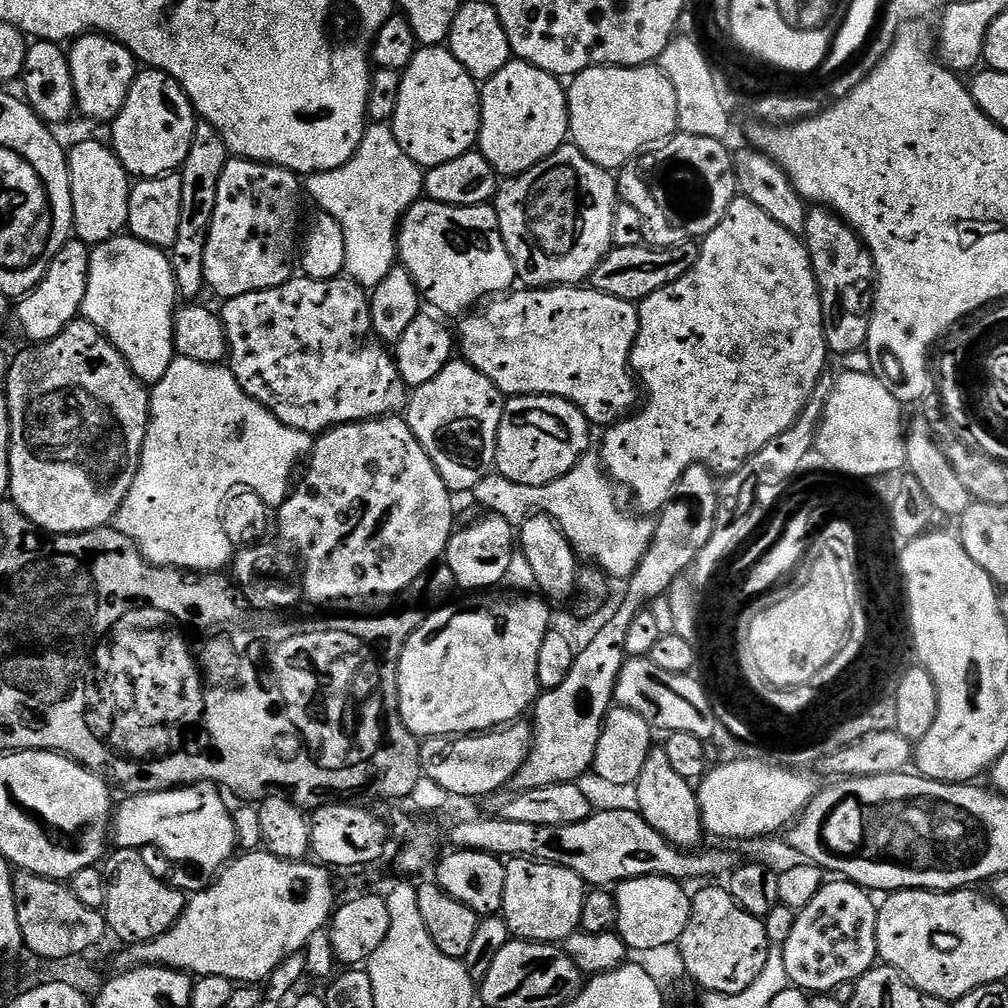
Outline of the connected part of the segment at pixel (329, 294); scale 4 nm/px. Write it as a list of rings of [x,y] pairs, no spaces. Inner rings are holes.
[[[301,275],[299,278],[287,280],[282,286],[274,286],[273,288],[258,290],[241,296],[229,296],[223,301],[223,304],[224,308],[221,307],[219,313],[228,339],[227,363],[232,369],[238,386],[242,386],[242,390],[246,395],[257,400],[266,410],[273,412],[286,426],[309,434],[323,434],[329,428],[337,428],[339,424],[379,420],[382,416],[395,416],[405,411],[410,399],[410,389],[408,385],[402,382],[402,378],[398,374],[393,353],[386,350],[385,345],[376,337],[376,331],[370,318],[369,293],[352,280],[347,278],[311,280],[309,276]]]

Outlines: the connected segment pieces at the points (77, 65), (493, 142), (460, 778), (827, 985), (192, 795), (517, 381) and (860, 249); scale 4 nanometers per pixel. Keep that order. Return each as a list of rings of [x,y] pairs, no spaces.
[[[89,34],[71,41],[67,54],[79,115],[81,112],[88,120],[116,120],[138,71],[138,61],[132,51],[108,36]]]
[[[511,59],[498,74],[483,81],[480,94],[478,151],[504,178],[521,176],[569,139],[568,94],[565,85],[546,70],[525,60]]]
[[[513,722],[502,728],[493,728],[490,732],[455,738],[433,736],[420,745],[420,770],[423,775],[434,778],[434,782],[438,782],[449,797],[488,796],[499,788],[507,789],[511,785],[531,748],[532,725],[528,722]]]
[[[843,878],[829,879],[814,894],[813,900],[799,909],[794,926],[782,946],[782,959],[786,964],[788,983],[805,994],[831,994],[836,986],[855,982],[866,975],[878,960],[878,907],[877,901],[860,884]]]
[[[214,784],[129,795],[128,801],[115,809],[110,824],[115,847],[157,848],[166,859],[176,864],[189,864],[200,872],[219,873],[238,852],[232,812],[224,805],[223,798],[221,789]]]
[[[591,286],[525,287],[520,290],[524,292],[516,291],[489,299],[479,310],[467,313],[459,321],[458,348],[464,351],[463,359],[486,374],[505,397],[560,396],[578,406],[592,426],[611,426],[625,419],[637,407],[638,384],[630,371],[632,347],[640,325],[637,305],[597,292]]]
[[[824,206],[809,211],[802,239],[816,275],[824,319],[824,341],[828,343],[829,353],[848,356],[859,348],[861,351],[868,342],[876,279],[876,267],[867,246],[849,224]]]

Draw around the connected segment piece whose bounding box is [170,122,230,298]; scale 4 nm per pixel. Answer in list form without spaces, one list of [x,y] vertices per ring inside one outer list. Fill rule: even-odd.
[[[203,122],[197,123],[190,154],[179,173],[182,178],[182,218],[178,222],[178,238],[170,249],[174,282],[181,297],[196,298],[200,291],[205,291],[206,242],[210,222],[214,218],[214,206],[218,202],[218,182],[229,159],[226,142],[216,133],[216,128]]]

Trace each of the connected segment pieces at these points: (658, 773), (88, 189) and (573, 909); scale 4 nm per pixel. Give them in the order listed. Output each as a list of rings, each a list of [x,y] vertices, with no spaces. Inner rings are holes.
[[[663,746],[653,747],[650,755],[646,758],[646,766],[642,766],[642,774],[634,785],[636,791],[635,807],[641,816],[658,830],[671,844],[685,850],[692,850],[702,837],[702,821],[700,819],[700,806],[698,792],[686,778],[680,777],[670,767],[666,750]]]
[[[84,140],[68,152],[68,173],[72,187],[72,226],[75,235],[89,246],[113,240],[128,226],[130,177],[107,143]]]
[[[523,858],[509,859],[504,869],[506,890],[502,915],[508,923],[509,933],[515,939],[559,945],[567,936],[577,932],[582,918],[586,885],[582,878],[578,878],[578,874],[574,874],[574,870]]]

